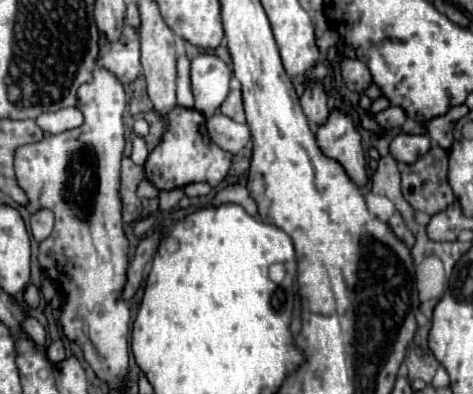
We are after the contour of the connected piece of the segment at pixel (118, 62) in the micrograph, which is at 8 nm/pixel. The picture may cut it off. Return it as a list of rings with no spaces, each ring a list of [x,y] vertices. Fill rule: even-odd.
[[[123,24],[121,38],[109,42],[105,34],[99,36],[99,58],[97,64],[113,72],[121,84],[131,84],[139,78],[139,40],[137,30],[129,24]]]

